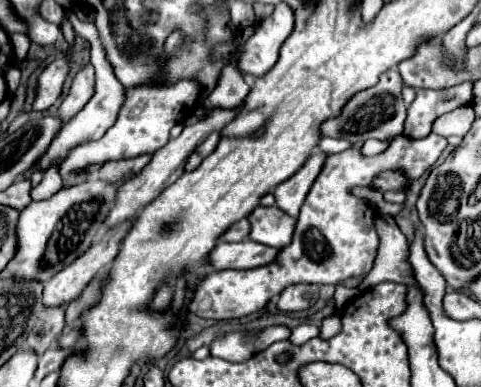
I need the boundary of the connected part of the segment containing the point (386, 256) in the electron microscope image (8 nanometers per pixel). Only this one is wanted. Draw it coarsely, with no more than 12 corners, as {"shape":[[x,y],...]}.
{"shape":[[377,215],[377,257],[357,289],[417,285],[409,243],[391,215]]}

